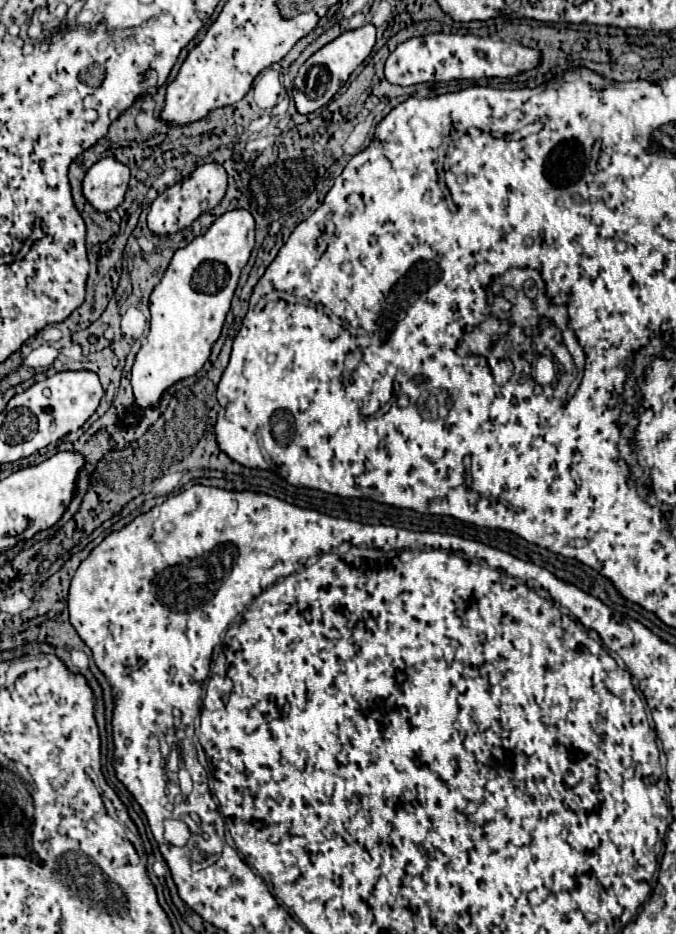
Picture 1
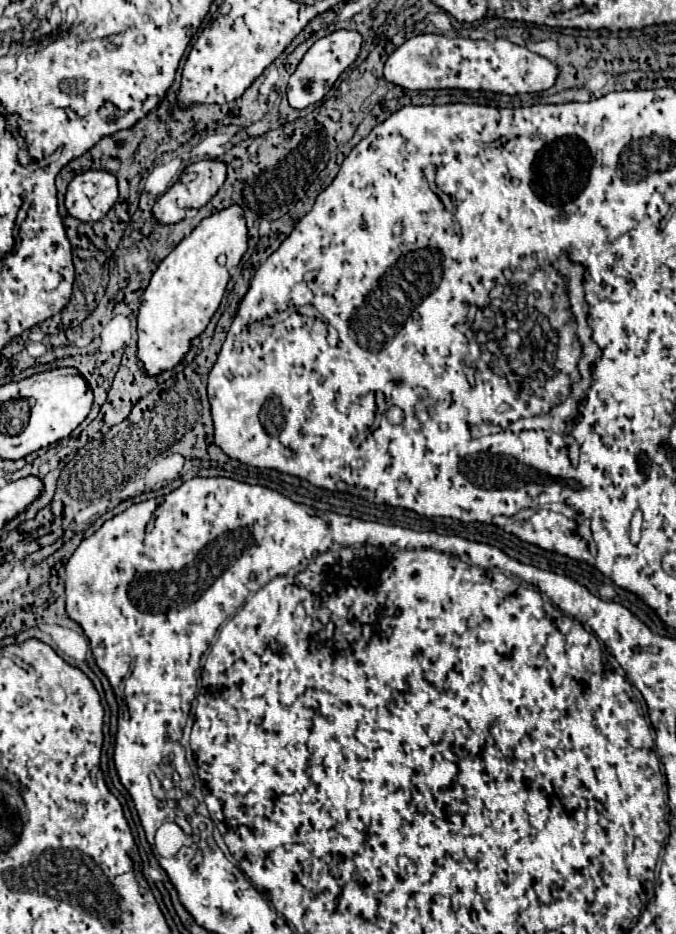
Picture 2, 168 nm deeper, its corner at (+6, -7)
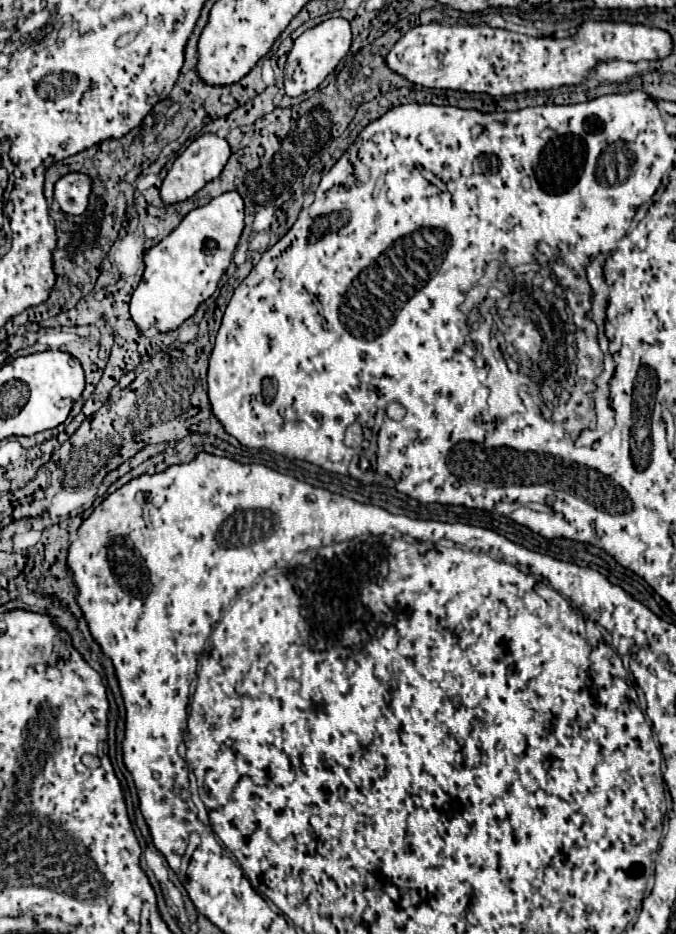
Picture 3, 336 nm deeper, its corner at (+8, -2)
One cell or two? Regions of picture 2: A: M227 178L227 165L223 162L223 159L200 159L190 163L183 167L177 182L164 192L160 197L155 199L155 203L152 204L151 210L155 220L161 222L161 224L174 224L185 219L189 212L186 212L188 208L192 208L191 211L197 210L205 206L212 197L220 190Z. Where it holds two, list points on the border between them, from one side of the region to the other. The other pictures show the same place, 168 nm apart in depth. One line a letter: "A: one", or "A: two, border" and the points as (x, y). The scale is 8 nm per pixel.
A: one

